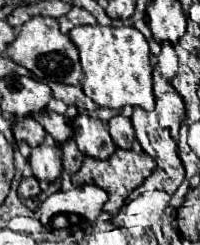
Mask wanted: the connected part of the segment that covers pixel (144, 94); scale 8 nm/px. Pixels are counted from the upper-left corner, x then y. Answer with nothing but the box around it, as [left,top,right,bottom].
[69,26,155,110]

